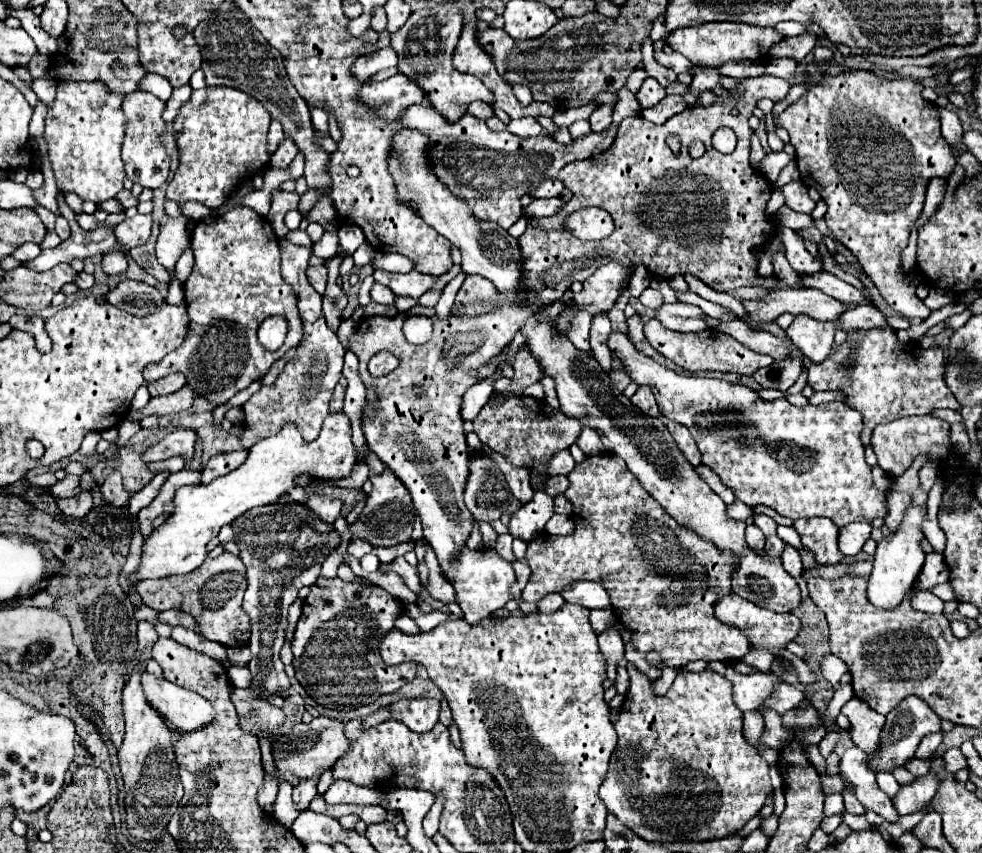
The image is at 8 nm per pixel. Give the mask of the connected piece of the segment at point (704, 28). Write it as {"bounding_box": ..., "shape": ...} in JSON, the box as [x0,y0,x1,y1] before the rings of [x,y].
{"bounding_box":[665,22,783,68],"shape":[[[709,22],[701,24],[701,28],[681,28],[665,38],[665,42],[689,62],[715,68],[729,60],[763,60],[765,52],[769,52],[769,48],[781,40],[783,36],[773,28],[757,28],[737,22]]]}

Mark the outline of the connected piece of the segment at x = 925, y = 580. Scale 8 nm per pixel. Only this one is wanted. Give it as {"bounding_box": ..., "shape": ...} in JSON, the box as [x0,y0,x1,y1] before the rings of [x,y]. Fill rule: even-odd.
{"bounding_box":[917,554,949,590],"shape":[[[927,554],[927,560],[925,560],[925,566],[923,566],[923,572],[917,580],[917,588],[921,590],[931,590],[933,586],[937,584],[943,584],[943,582],[949,582],[949,568],[943,560],[943,554]]]}

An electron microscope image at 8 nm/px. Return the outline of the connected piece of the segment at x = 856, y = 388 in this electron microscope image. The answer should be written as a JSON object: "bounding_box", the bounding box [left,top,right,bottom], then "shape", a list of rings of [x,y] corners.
{"bounding_box":[803,328,959,428],"shape":[[[869,328],[849,330],[843,344],[833,344],[831,354],[815,364],[803,356],[803,368],[807,370],[807,384],[819,390],[839,390],[845,396],[845,404],[863,416],[863,424],[875,428],[877,424],[893,422],[905,416],[925,416],[939,408],[959,412],[955,396],[949,392],[943,370],[945,352],[941,346],[919,348],[917,342],[899,342],[893,328]]]}

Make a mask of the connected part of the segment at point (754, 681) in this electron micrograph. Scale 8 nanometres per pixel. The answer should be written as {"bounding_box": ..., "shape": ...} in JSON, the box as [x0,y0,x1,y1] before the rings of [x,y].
{"bounding_box":[707,662,779,712],"shape":[[[711,662],[707,670],[721,674],[735,684],[733,700],[737,708],[741,708],[741,712],[757,710],[757,706],[771,694],[775,678],[779,678],[775,673],[739,674],[731,664],[725,664],[725,662]]]}

